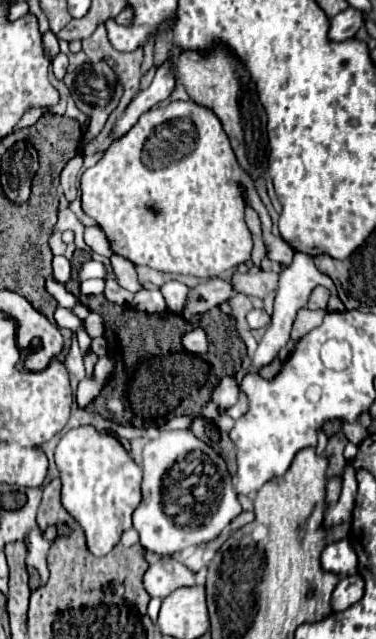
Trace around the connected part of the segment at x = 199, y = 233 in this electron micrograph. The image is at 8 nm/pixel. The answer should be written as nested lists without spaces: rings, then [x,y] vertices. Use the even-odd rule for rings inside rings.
[[[192,99],[172,101],[146,111],[120,141],[114,141],[110,145],[108,153],[104,153],[104,157],[94,167],[84,171],[82,209],[102,227],[116,255],[126,257],[134,265],[146,265],[158,271],[184,273],[208,279],[250,261],[252,239],[244,223],[244,199],[238,191],[238,183],[244,183],[246,201],[260,215],[266,257],[274,257],[272,253],[276,253],[276,249],[272,251],[270,243],[274,245],[276,237],[270,233],[270,215],[256,193],[252,177],[244,173],[244,169],[240,169],[220,119],[212,113],[212,109],[202,107]],[[150,207],[158,207],[160,213],[154,215]]]

